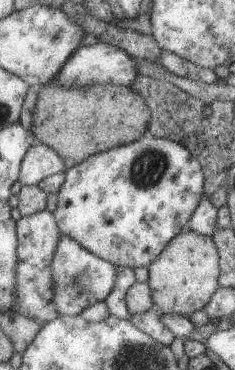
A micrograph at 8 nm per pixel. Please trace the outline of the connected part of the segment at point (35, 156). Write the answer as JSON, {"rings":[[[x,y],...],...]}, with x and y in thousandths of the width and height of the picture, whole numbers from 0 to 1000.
{"rings":[[[157,384],[106,416],[85,446],[85,481],[98,503],[162,497],[179,484],[277,465],[268,427],[204,392]]]}

